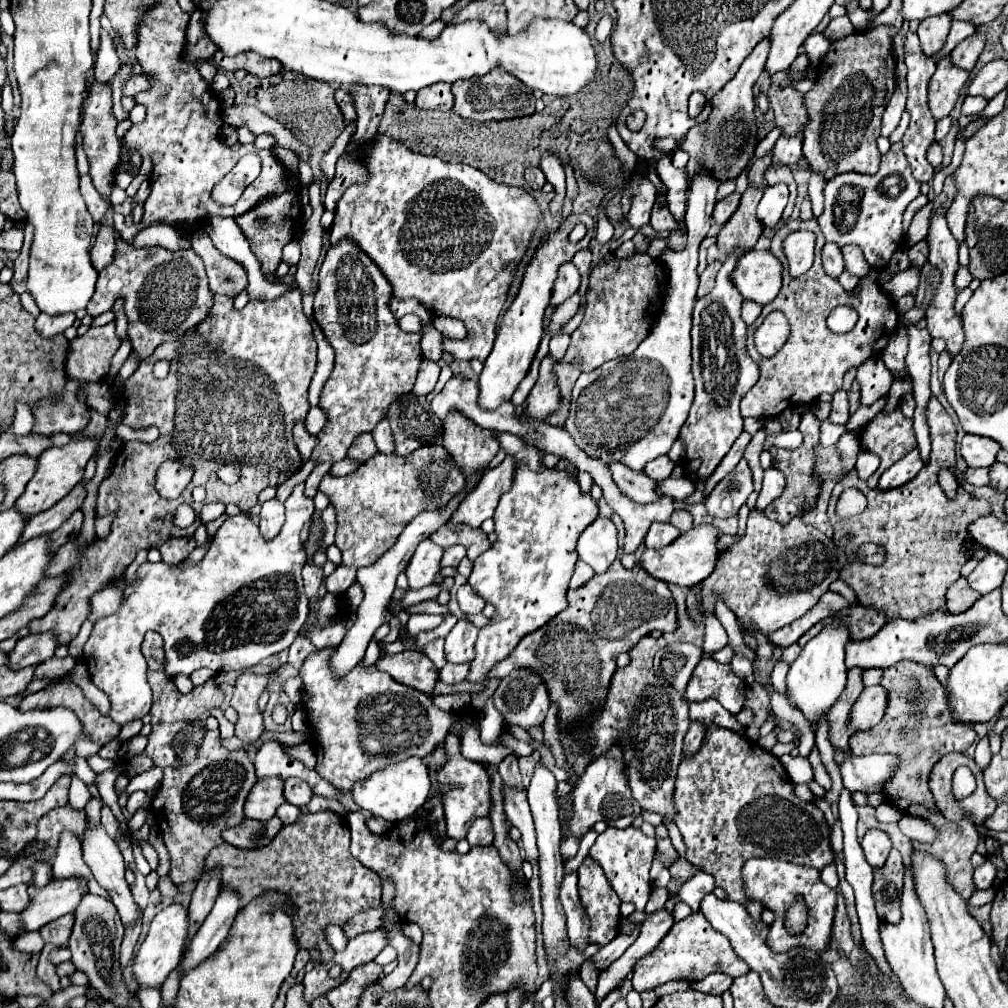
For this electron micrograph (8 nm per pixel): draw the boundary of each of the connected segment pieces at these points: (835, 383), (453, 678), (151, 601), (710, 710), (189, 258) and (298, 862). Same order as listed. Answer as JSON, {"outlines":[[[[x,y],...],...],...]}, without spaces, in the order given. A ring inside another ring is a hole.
{"outlines":[[[[812,217],[808,221],[788,221],[784,227],[780,227],[776,231],[776,235],[772,237],[772,247],[770,253],[780,257],[782,263],[784,261],[784,253],[782,253],[782,241],[786,239],[786,235],[790,235],[792,231],[798,229],[808,229],[816,235],[816,257],[814,257],[814,265],[808,273],[804,273],[798,279],[792,279],[788,275],[788,265],[782,271],[782,289],[778,293],[778,297],[764,305],[760,317],[752,323],[752,327],[748,325],[748,355],[760,363],[760,379],[758,383],[744,395],[744,399],[740,401],[740,411],[742,417],[768,417],[774,418],[778,413],[782,413],[788,407],[800,407],[800,405],[812,405],[818,401],[818,395],[822,393],[830,393],[834,395],[836,391],[842,389],[842,379],[846,375],[848,369],[858,369],[864,361],[868,361],[870,357],[876,357],[884,351],[884,347],[888,345],[888,339],[892,337],[892,333],[896,331],[898,325],[898,309],[896,303],[882,293],[882,289],[870,281],[864,279],[862,281],[862,293],[850,295],[842,289],[842,285],[838,283],[838,279],[832,279],[824,273],[822,263],[820,263],[820,251],[824,247],[824,235],[820,233],[818,221]],[[838,305],[852,305],[860,319],[854,325],[852,331],[848,333],[832,333],[826,327],[826,317],[828,313],[838,307]],[[772,311],[782,311],[788,321],[792,323],[792,333],[788,343],[782,347],[782,351],[772,359],[766,361],[764,357],[758,355],[756,347],[754,347],[754,329],[762,323],[762,319],[772,313]]],[[[446,663],[446,665],[440,669],[438,679],[440,679],[440,681],[444,681],[444,683],[448,683],[448,685],[456,685],[456,683],[460,683],[460,681],[464,681],[464,679],[466,679],[468,669],[470,669],[470,665],[468,665],[468,663],[462,663],[462,665]]],[[[300,483],[294,488],[292,494],[288,497],[288,501],[286,501],[286,523],[284,523],[280,535],[276,535],[272,541],[262,539],[258,525],[256,525],[254,521],[250,521],[248,515],[240,513],[240,515],[236,515],[236,517],[228,517],[228,519],[222,523],[222,527],[216,531],[216,535],[214,535],[214,539],[212,539],[212,543],[210,543],[210,549],[208,549],[206,557],[204,557],[200,563],[180,567],[180,565],[166,565],[164,561],[158,561],[158,563],[146,561],[144,565],[140,565],[138,575],[136,575],[136,581],[134,581],[132,585],[126,585],[126,587],[122,589],[122,599],[124,599],[124,601],[122,601],[120,609],[118,609],[114,615],[108,615],[108,617],[104,617],[104,619],[98,619],[98,621],[94,623],[94,629],[92,629],[92,633],[90,633],[90,639],[88,639],[86,645],[84,645],[84,663],[86,663],[86,667],[88,667],[90,679],[92,679],[92,683],[94,683],[100,691],[104,691],[104,693],[108,695],[108,699],[110,699],[110,713],[108,713],[110,719],[114,719],[116,723],[124,725],[124,723],[128,723],[128,721],[132,721],[132,719],[142,719],[142,717],[150,711],[150,705],[152,705],[152,689],[150,689],[150,685],[148,685],[147,662],[144,661],[144,655],[142,655],[142,651],[140,651],[140,645],[142,645],[142,641],[144,641],[146,631],[158,631],[158,633],[162,635],[162,639],[164,639],[164,651],[166,651],[164,673],[166,673],[170,679],[174,679],[176,675],[190,675],[192,671],[196,671],[196,669],[200,669],[200,667],[208,667],[208,669],[214,669],[214,671],[232,671],[232,669],[234,669],[234,671],[244,671],[244,669],[248,669],[248,667],[254,667],[254,665],[260,663],[262,659],[266,659],[266,657],[270,657],[270,655],[276,655],[276,653],[280,653],[280,651],[284,651],[284,649],[288,649],[288,647],[292,645],[292,641],[298,637],[298,631],[300,631],[300,627],[306,623],[306,617],[308,617],[308,597],[306,597],[306,593],[304,593],[302,575],[300,575],[300,571],[302,571],[302,567],[304,567],[304,563],[306,563],[306,553],[304,553],[302,541],[300,541],[300,529],[304,527],[304,523],[306,523],[312,515],[314,515],[314,501],[304,495],[304,484]]],[[[706,699],[700,703],[688,703],[688,705],[690,705],[690,721],[702,723],[706,729],[710,725],[716,725],[736,733],[744,733],[744,725],[738,725],[736,717],[728,713],[716,699]]],[[[160,245],[154,247],[124,247],[116,253],[112,265],[108,265],[104,271],[98,275],[96,283],[96,293],[92,295],[92,301],[88,303],[88,313],[90,315],[100,315],[104,311],[112,311],[114,301],[122,299],[126,303],[124,315],[128,317],[128,337],[132,341],[132,347],[138,355],[138,359],[146,359],[154,353],[154,349],[166,341],[178,341],[186,331],[194,329],[204,317],[208,315],[208,293],[210,293],[210,305],[214,301],[214,293],[208,291],[208,277],[202,259],[192,251],[192,249],[178,249],[170,251]]],[[[334,811],[302,813],[300,821],[284,825],[274,841],[262,849],[236,849],[228,843],[218,845],[208,853],[204,873],[220,867],[220,887],[236,891],[240,897],[240,909],[246,907],[252,897],[266,891],[278,891],[286,895],[292,905],[294,939],[298,949],[318,947],[322,961],[330,961],[334,949],[324,939],[324,927],[328,923],[344,925],[352,915],[378,907],[382,899],[380,877],[360,865],[350,853],[350,831],[346,819]]]]}

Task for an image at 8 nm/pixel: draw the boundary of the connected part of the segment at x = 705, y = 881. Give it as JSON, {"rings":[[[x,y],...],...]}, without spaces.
{"rings":[[[703,871],[688,879],[680,888],[678,896],[688,904],[692,912],[699,911],[702,898],[715,889],[715,879]]]}

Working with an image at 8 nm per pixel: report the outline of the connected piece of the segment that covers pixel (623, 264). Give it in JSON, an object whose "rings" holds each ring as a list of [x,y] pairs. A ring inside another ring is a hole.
{"rings":[[[606,255],[594,265],[588,283],[588,297],[586,297],[586,313],[580,327],[572,333],[570,347],[562,361],[556,363],[554,375],[556,385],[560,389],[560,407],[548,417],[550,425],[562,427],[570,413],[570,397],[572,385],[576,383],[582,371],[594,371],[602,363],[630,355],[634,349],[644,341],[646,333],[656,325],[658,307],[662,301],[662,291],[666,289],[668,275],[664,267],[652,259],[650,255],[632,255],[628,259],[618,259],[616,255]],[[660,291],[660,293],[656,293]],[[576,359],[582,359],[576,365]]]}

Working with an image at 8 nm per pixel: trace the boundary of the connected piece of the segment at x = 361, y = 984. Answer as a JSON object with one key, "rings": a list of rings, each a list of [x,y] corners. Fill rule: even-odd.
{"rings":[[[366,963],[366,965],[358,967],[358,969],[348,977],[348,985],[350,985],[350,989],[352,989],[350,995],[356,997],[354,1001],[358,1001],[358,997],[360,997],[360,993],[362,993],[364,987],[368,987],[368,985],[372,985],[372,983],[376,983],[376,981],[380,979],[380,973],[382,973],[382,967],[380,967],[380,965],[376,965],[376,963]]]}

